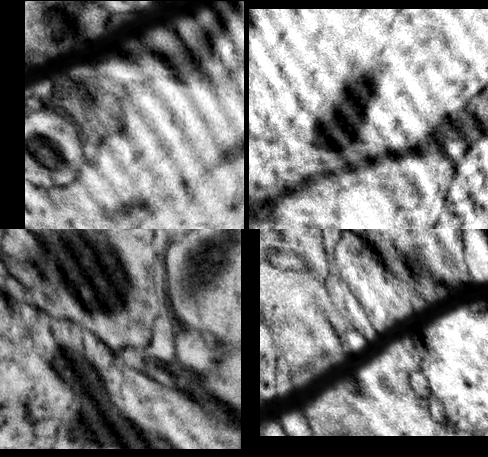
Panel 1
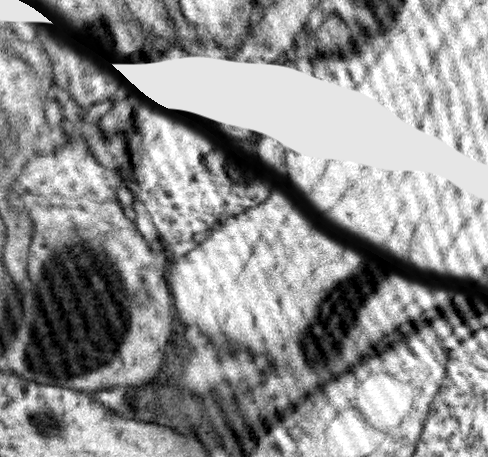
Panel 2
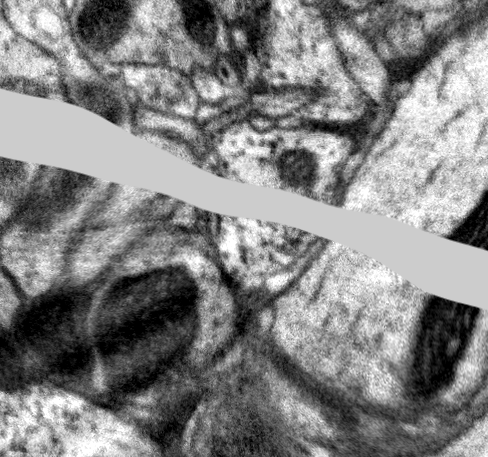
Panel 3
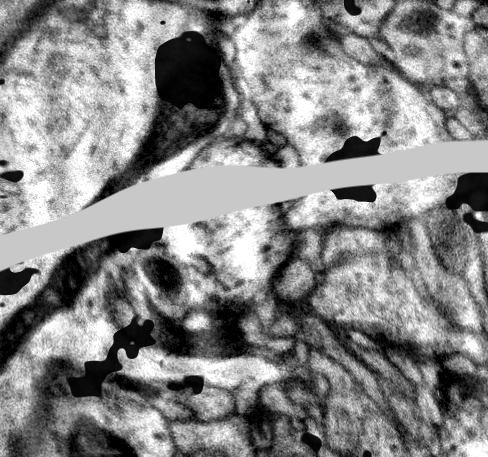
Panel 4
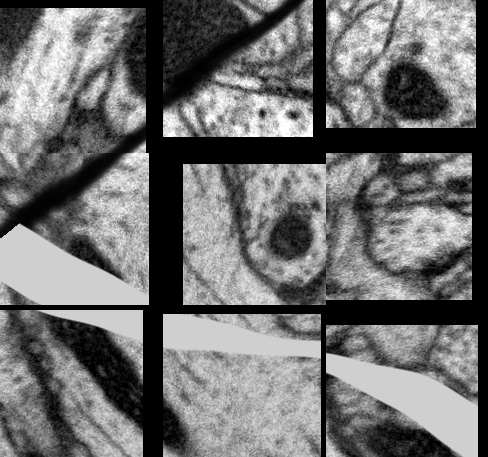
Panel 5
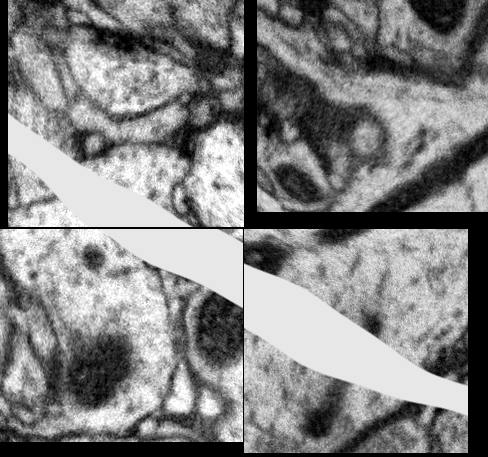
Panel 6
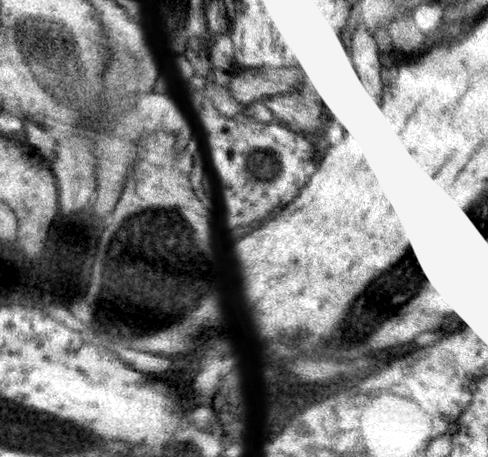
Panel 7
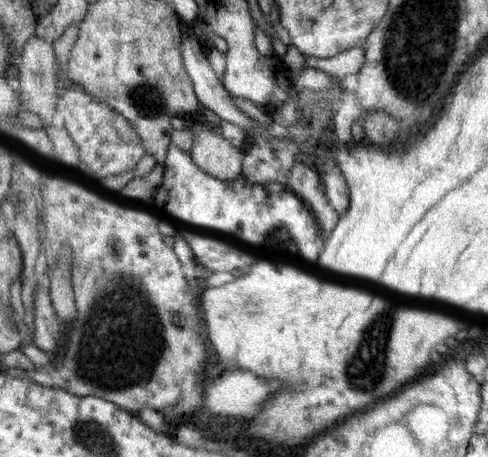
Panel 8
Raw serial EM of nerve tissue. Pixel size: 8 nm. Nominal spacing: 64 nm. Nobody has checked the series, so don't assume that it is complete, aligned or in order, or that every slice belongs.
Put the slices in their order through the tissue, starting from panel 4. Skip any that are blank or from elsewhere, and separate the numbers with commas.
4, 6, 1, 8, 2, 5, 7, 3

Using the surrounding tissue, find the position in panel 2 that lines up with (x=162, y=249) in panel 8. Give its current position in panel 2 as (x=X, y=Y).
(x=124, y=226)

